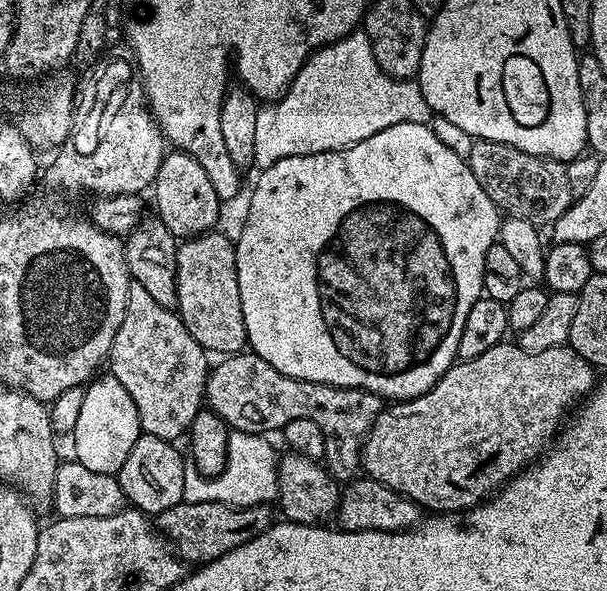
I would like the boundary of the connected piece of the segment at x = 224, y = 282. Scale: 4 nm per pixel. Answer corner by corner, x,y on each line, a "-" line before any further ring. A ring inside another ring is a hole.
210,231
208,233
200,233
198,237
191,237
182,240
177,247
177,307
176,314
180,317
183,327
187,327
187,331
191,331
191,335
195,339
195,343
202,345
210,354
221,353
217,355
232,355
242,352
247,345
247,327
243,323
243,303
239,299
239,275
237,274
237,246
234,238
224,237
218,231

